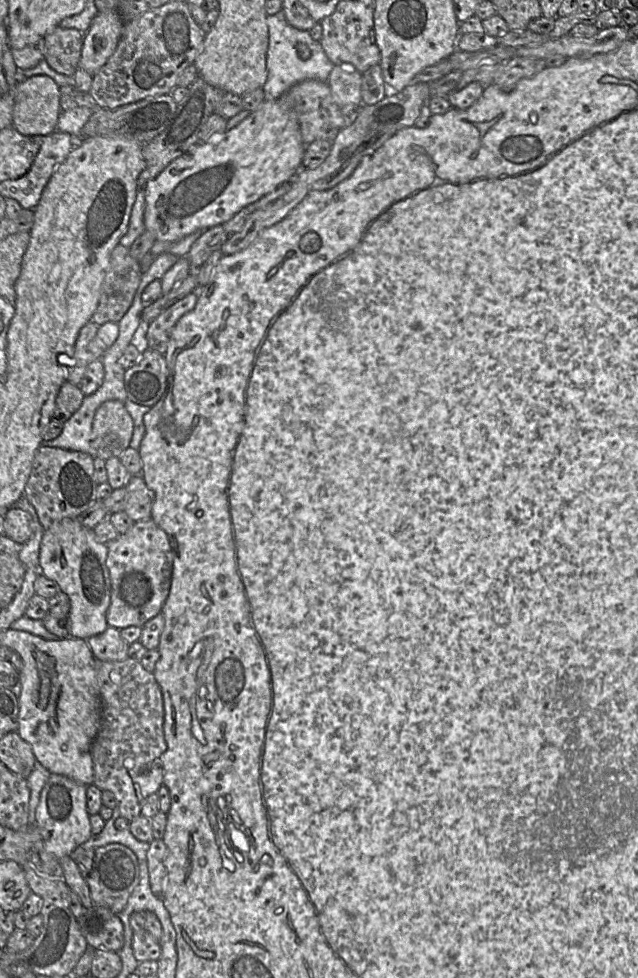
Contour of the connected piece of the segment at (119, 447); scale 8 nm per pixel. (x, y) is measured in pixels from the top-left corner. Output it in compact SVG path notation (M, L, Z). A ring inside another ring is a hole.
M108 400L97 409L92 426L92 440L97 457L120 457L130 447L134 431L132 417L123 402Z

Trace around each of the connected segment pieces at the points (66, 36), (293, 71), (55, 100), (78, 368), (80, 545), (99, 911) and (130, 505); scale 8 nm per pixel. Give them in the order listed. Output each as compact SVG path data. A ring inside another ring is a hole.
M59 26L44 36L45 61L54 71L64 76L74 76L79 68L83 47L83 33Z
M281 9L274 15L267 15L268 50L266 57L267 80L262 87L267 99L278 99L295 84L304 80L328 81L334 64L329 60L319 41L313 40L307 30L299 30L291 26ZM297 44L306 44L311 51L308 59L302 60L297 54Z
M45 75L24 78L14 88L12 126L22 135L49 135L57 130L61 113L60 88L53 79Z
M89 321L79 331L72 361L66 367L67 382L79 385L88 365L93 361L101 360L108 349L97 336L98 327L97 324Z
M63 518L43 532L38 571L56 582L60 591L69 597L67 619L72 638L86 640L104 632L109 626L106 614L111 599L111 582L106 556L106 545L97 540L93 529L84 527L76 518Z
M101 906L84 908L83 914L76 918L88 947L103 951L118 952L124 943L123 924L118 915Z
M129 475L125 488L127 491L127 502L124 512L134 522L150 519L155 494L146 485L142 475Z

